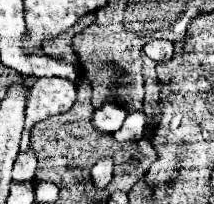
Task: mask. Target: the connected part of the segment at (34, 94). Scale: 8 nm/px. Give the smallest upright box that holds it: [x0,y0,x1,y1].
[21,77,77,151]

